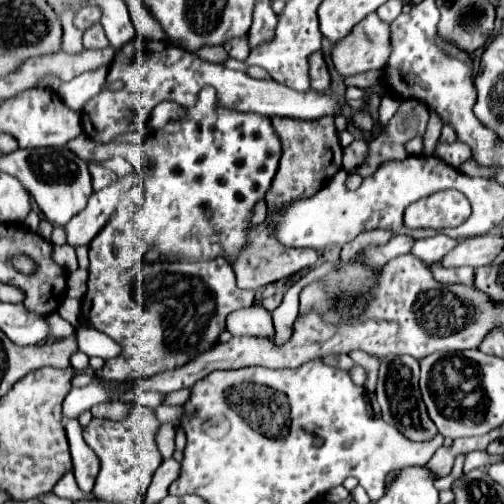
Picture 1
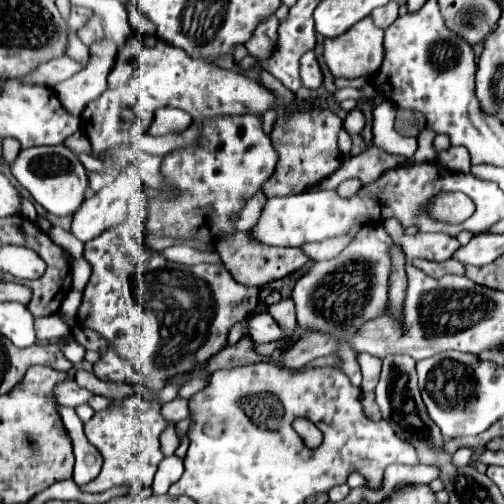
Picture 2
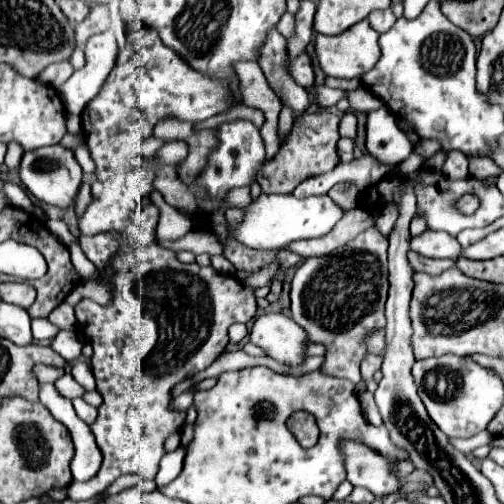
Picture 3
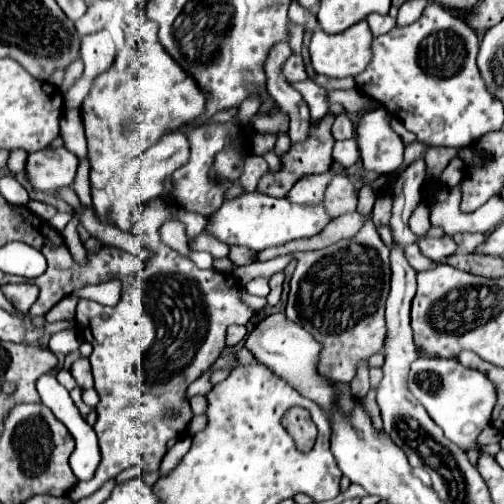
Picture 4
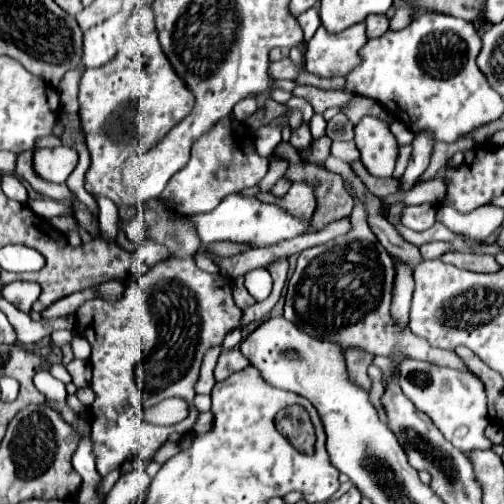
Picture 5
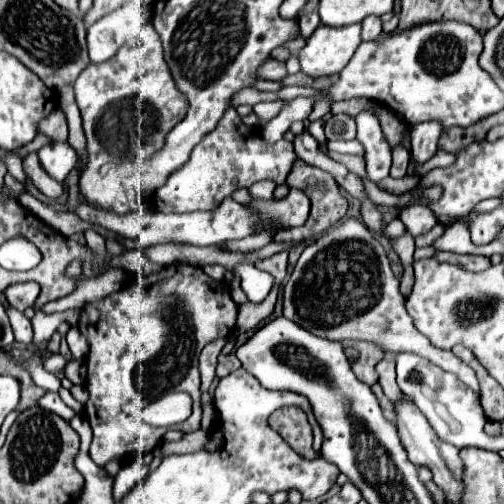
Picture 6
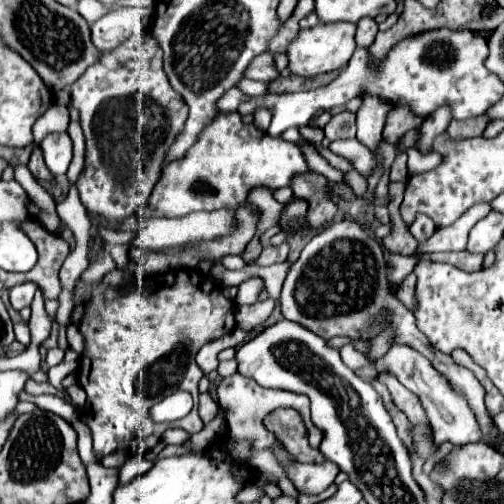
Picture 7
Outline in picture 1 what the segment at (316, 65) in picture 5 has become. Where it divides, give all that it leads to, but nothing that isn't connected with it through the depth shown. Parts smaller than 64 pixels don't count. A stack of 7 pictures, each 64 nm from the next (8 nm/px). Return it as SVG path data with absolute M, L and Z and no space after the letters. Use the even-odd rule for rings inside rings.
M368 14L352 32L332 46L332 64L340 76L382 70L390 56L390 24Z

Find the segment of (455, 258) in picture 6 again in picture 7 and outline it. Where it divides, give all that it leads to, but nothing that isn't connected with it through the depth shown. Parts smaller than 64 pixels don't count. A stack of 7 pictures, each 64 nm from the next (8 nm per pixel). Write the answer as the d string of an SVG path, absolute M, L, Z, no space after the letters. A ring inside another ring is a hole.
M438 252L428 256L432 262L448 262L464 272L476 272L480 270L484 256L472 256L470 252Z

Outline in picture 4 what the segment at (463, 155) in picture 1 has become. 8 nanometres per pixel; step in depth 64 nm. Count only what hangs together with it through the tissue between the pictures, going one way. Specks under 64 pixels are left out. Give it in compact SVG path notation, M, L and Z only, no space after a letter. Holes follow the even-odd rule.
M452 158L452 160L450 160L450 164L446 166L446 170L442 172L440 182L442 182L444 186L452 188L452 186L456 186L456 184L462 180L462 176L464 176L464 164L462 164L462 160Z

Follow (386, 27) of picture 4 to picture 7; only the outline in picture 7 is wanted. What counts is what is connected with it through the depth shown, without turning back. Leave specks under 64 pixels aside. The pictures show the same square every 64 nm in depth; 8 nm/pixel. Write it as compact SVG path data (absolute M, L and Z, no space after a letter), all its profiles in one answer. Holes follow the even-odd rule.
M364 18L356 22L356 46L370 46L372 40L378 34L378 24L374 22L374 18Z

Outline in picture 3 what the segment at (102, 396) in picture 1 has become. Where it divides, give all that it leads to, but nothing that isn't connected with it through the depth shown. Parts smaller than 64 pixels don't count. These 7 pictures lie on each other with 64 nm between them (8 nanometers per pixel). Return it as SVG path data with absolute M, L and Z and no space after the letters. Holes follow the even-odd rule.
M72 374L60 376L60 378L56 380L56 388L58 388L58 392L60 392L62 396L66 396L66 398L70 398L70 400L84 394L84 388L72 378Z

